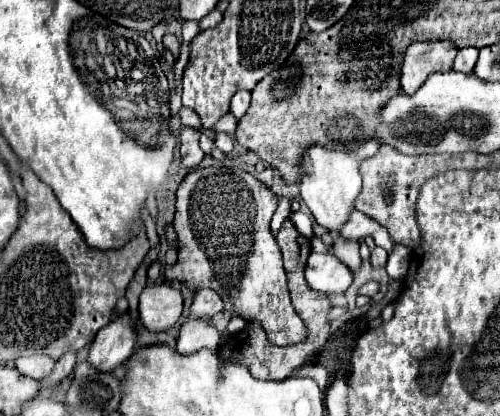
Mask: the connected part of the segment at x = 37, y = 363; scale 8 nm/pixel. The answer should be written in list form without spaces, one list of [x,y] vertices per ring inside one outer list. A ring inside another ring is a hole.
[[[32,355],[32,357],[20,357],[16,359],[16,369],[32,379],[44,379],[54,369],[54,359],[46,355]]]

